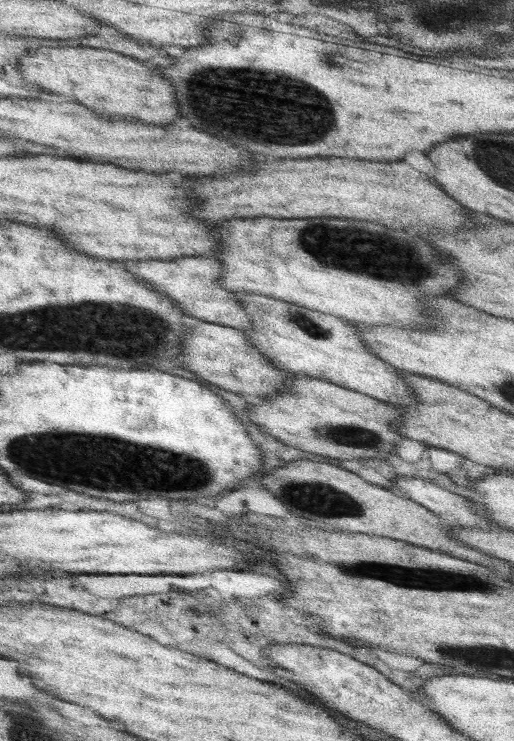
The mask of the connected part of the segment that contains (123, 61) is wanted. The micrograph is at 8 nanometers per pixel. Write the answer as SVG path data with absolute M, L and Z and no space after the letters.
M90 47L38 48L21 56L18 69L28 79L50 94L74 97L106 117L128 117L143 123L167 125L180 118L176 89L172 81L158 71L158 67L144 66L116 51Z

